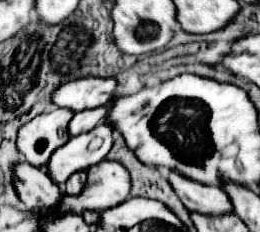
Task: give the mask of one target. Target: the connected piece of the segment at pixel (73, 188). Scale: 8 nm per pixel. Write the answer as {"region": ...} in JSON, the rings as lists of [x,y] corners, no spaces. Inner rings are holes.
{"region":[[[86,170],[74,172],[74,174],[68,178],[68,182],[64,184],[66,194],[70,194],[70,196],[80,194],[80,192],[82,192],[82,188],[84,188],[84,182],[86,182]]]}

